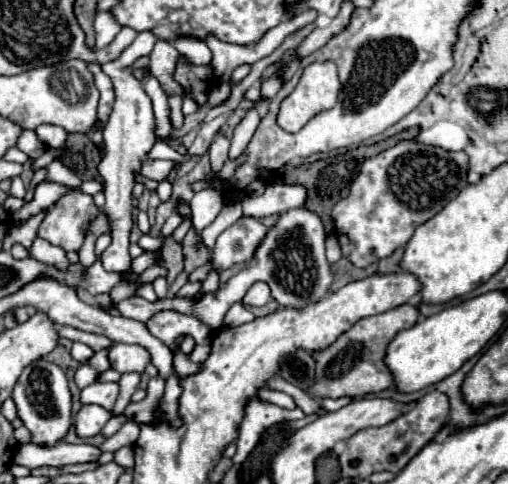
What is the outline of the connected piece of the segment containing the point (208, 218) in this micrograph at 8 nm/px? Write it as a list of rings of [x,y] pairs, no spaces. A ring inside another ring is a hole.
[[[204,189],[194,193],[194,197],[190,199],[190,207],[192,207],[192,223],[194,229],[202,231],[204,227],[208,227],[220,213],[222,205],[222,195],[218,191],[212,189]]]

